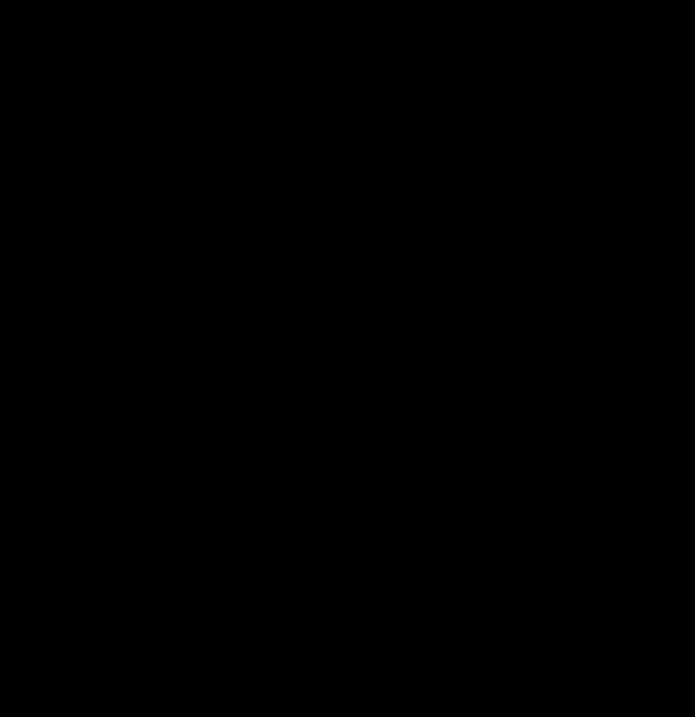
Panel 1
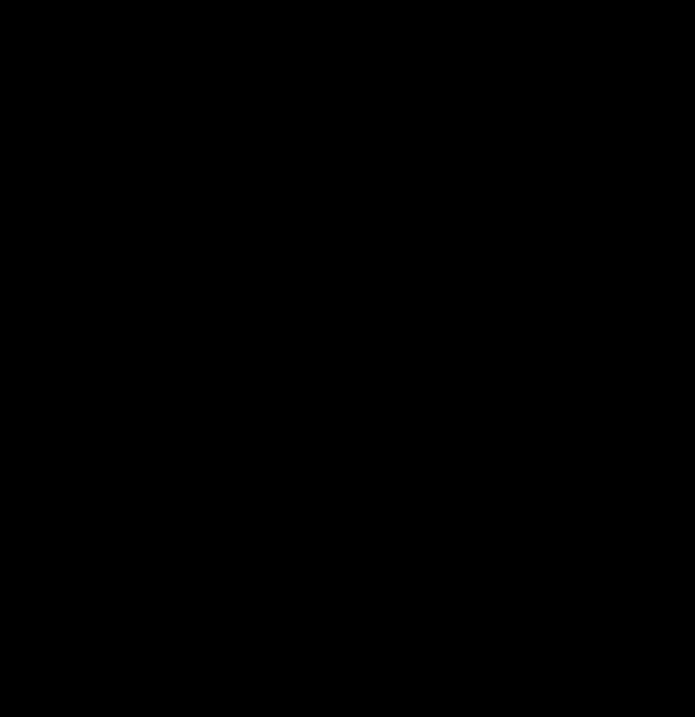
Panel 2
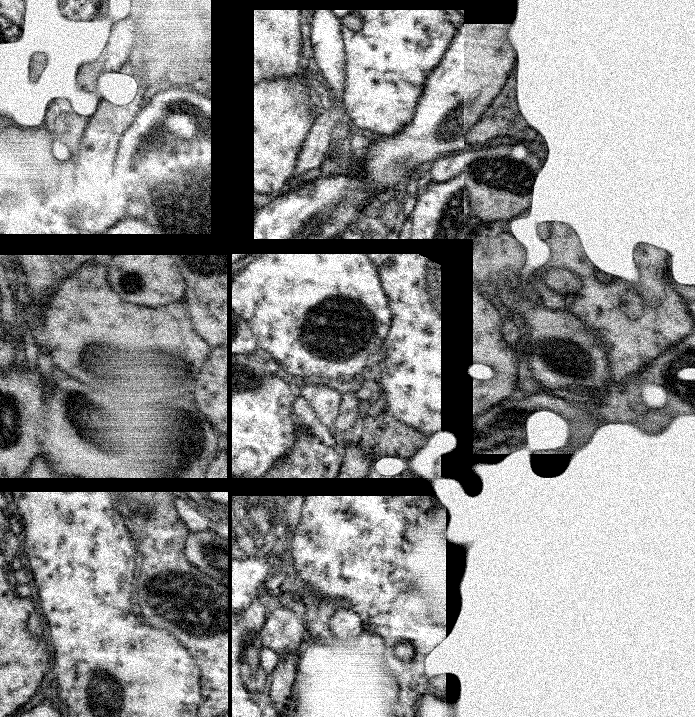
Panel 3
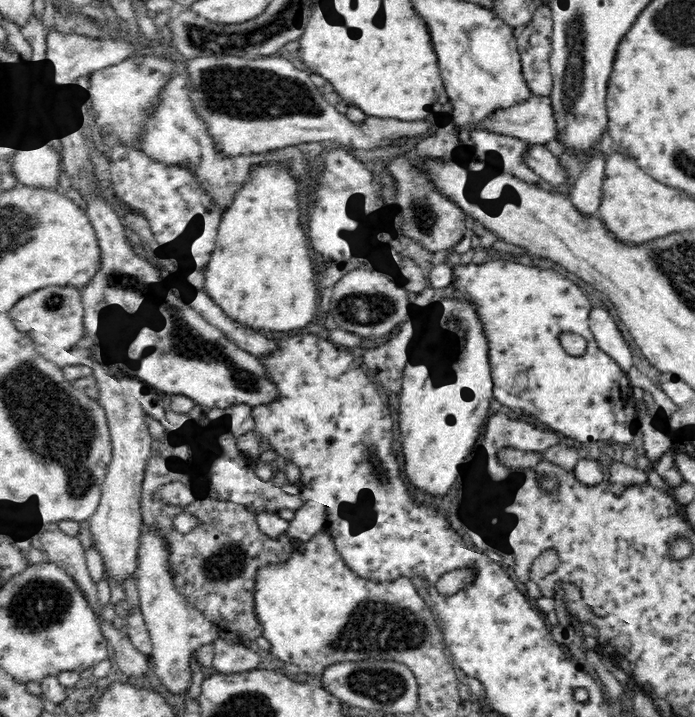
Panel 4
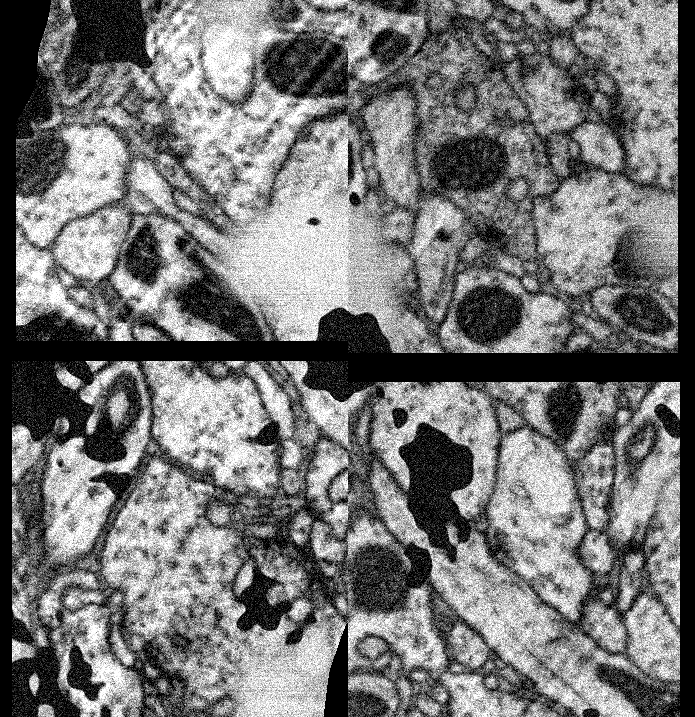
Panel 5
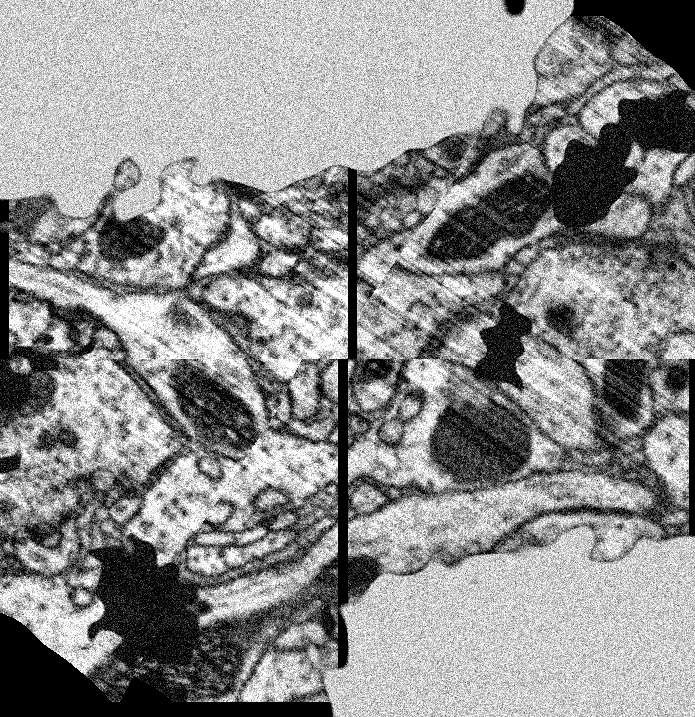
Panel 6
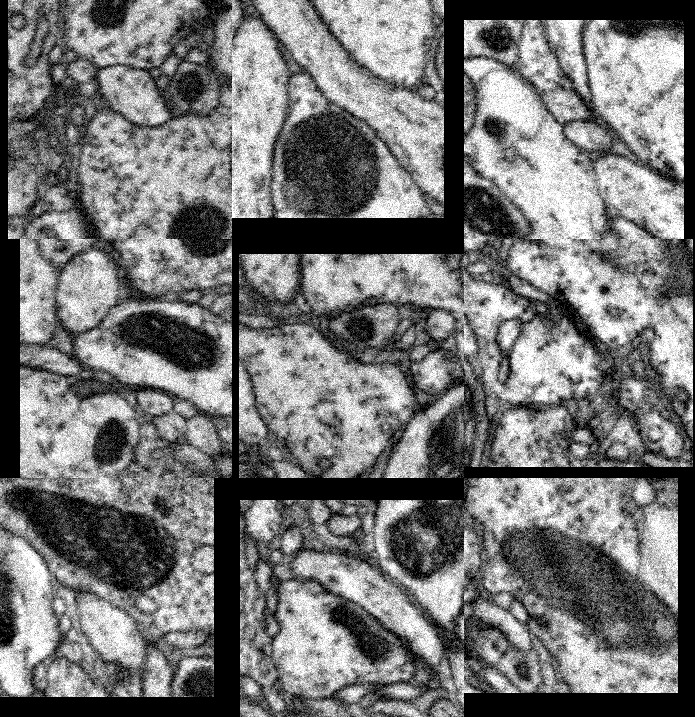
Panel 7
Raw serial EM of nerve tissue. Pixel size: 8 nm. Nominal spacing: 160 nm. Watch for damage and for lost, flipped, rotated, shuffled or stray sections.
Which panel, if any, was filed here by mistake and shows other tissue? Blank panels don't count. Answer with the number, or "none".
none

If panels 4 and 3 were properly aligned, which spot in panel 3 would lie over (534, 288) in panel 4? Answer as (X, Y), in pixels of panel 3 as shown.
(383, 112)

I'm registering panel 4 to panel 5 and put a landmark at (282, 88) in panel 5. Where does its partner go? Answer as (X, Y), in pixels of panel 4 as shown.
(204, 121)

